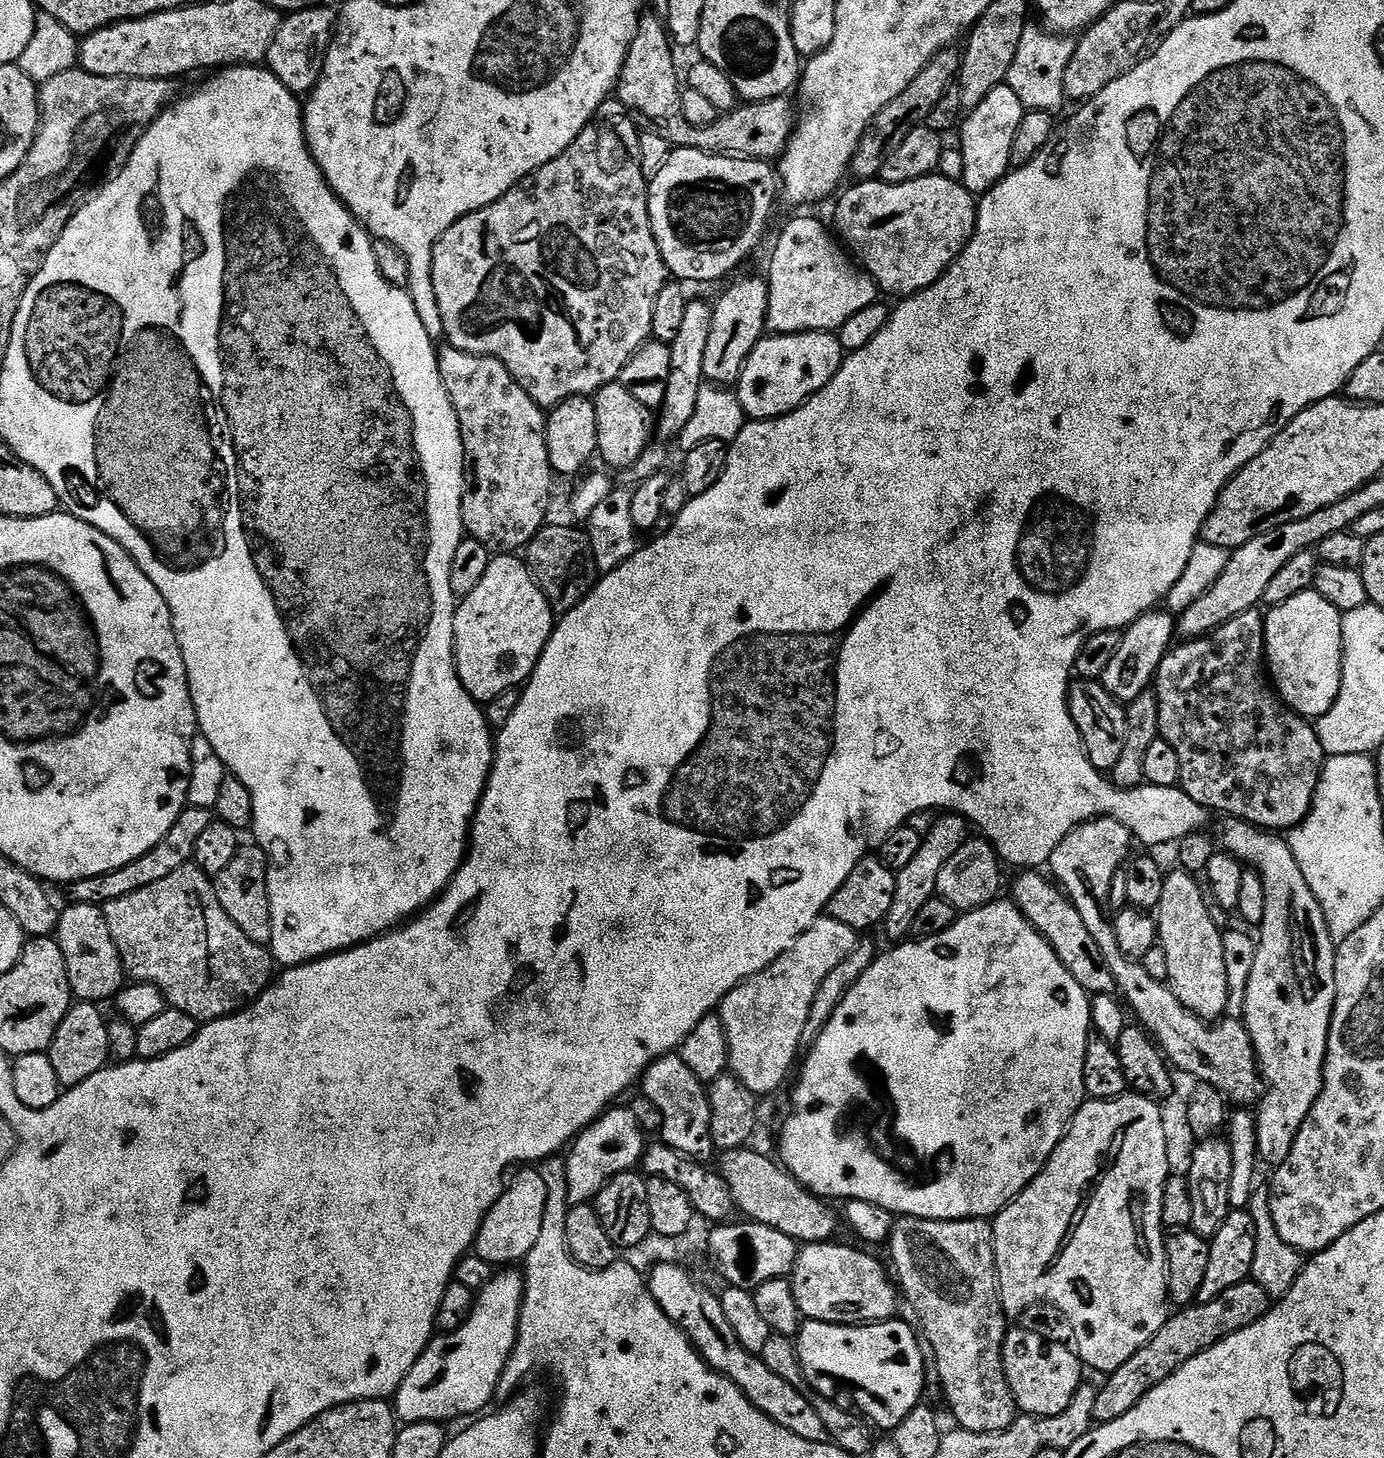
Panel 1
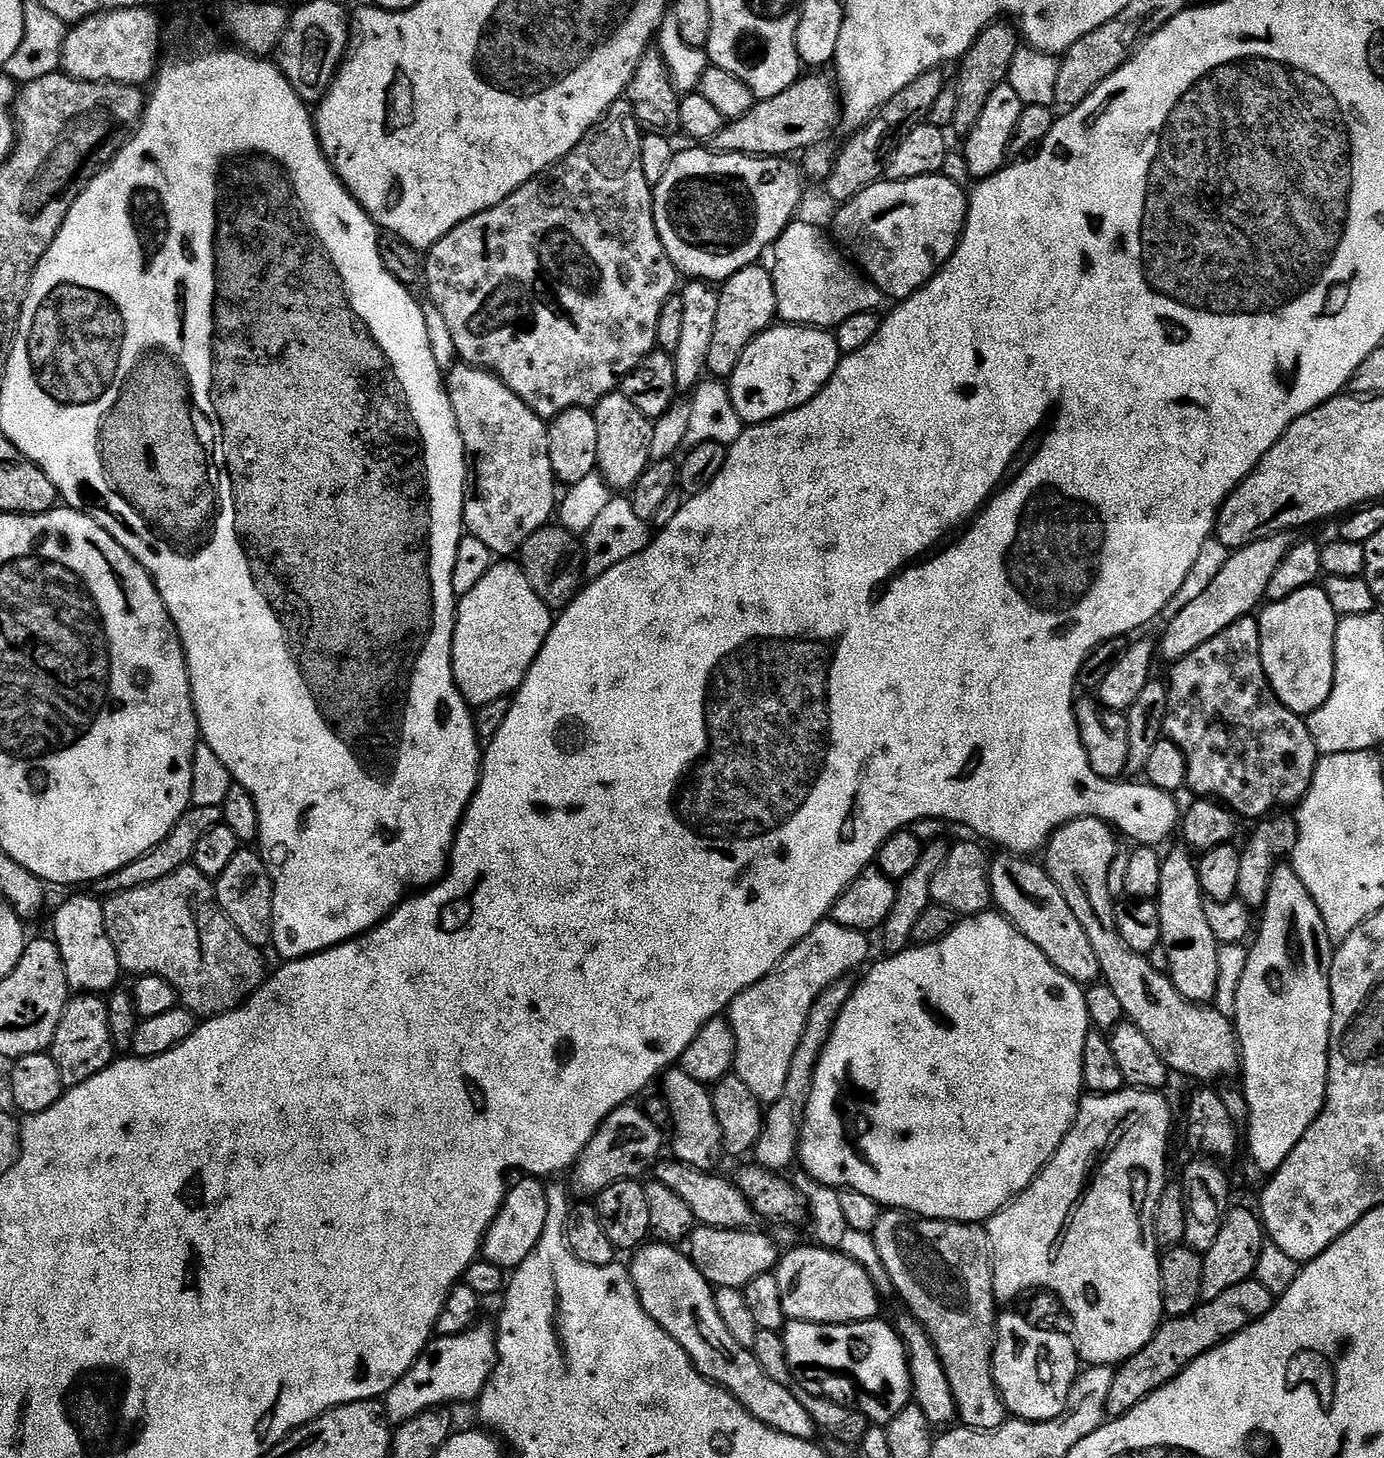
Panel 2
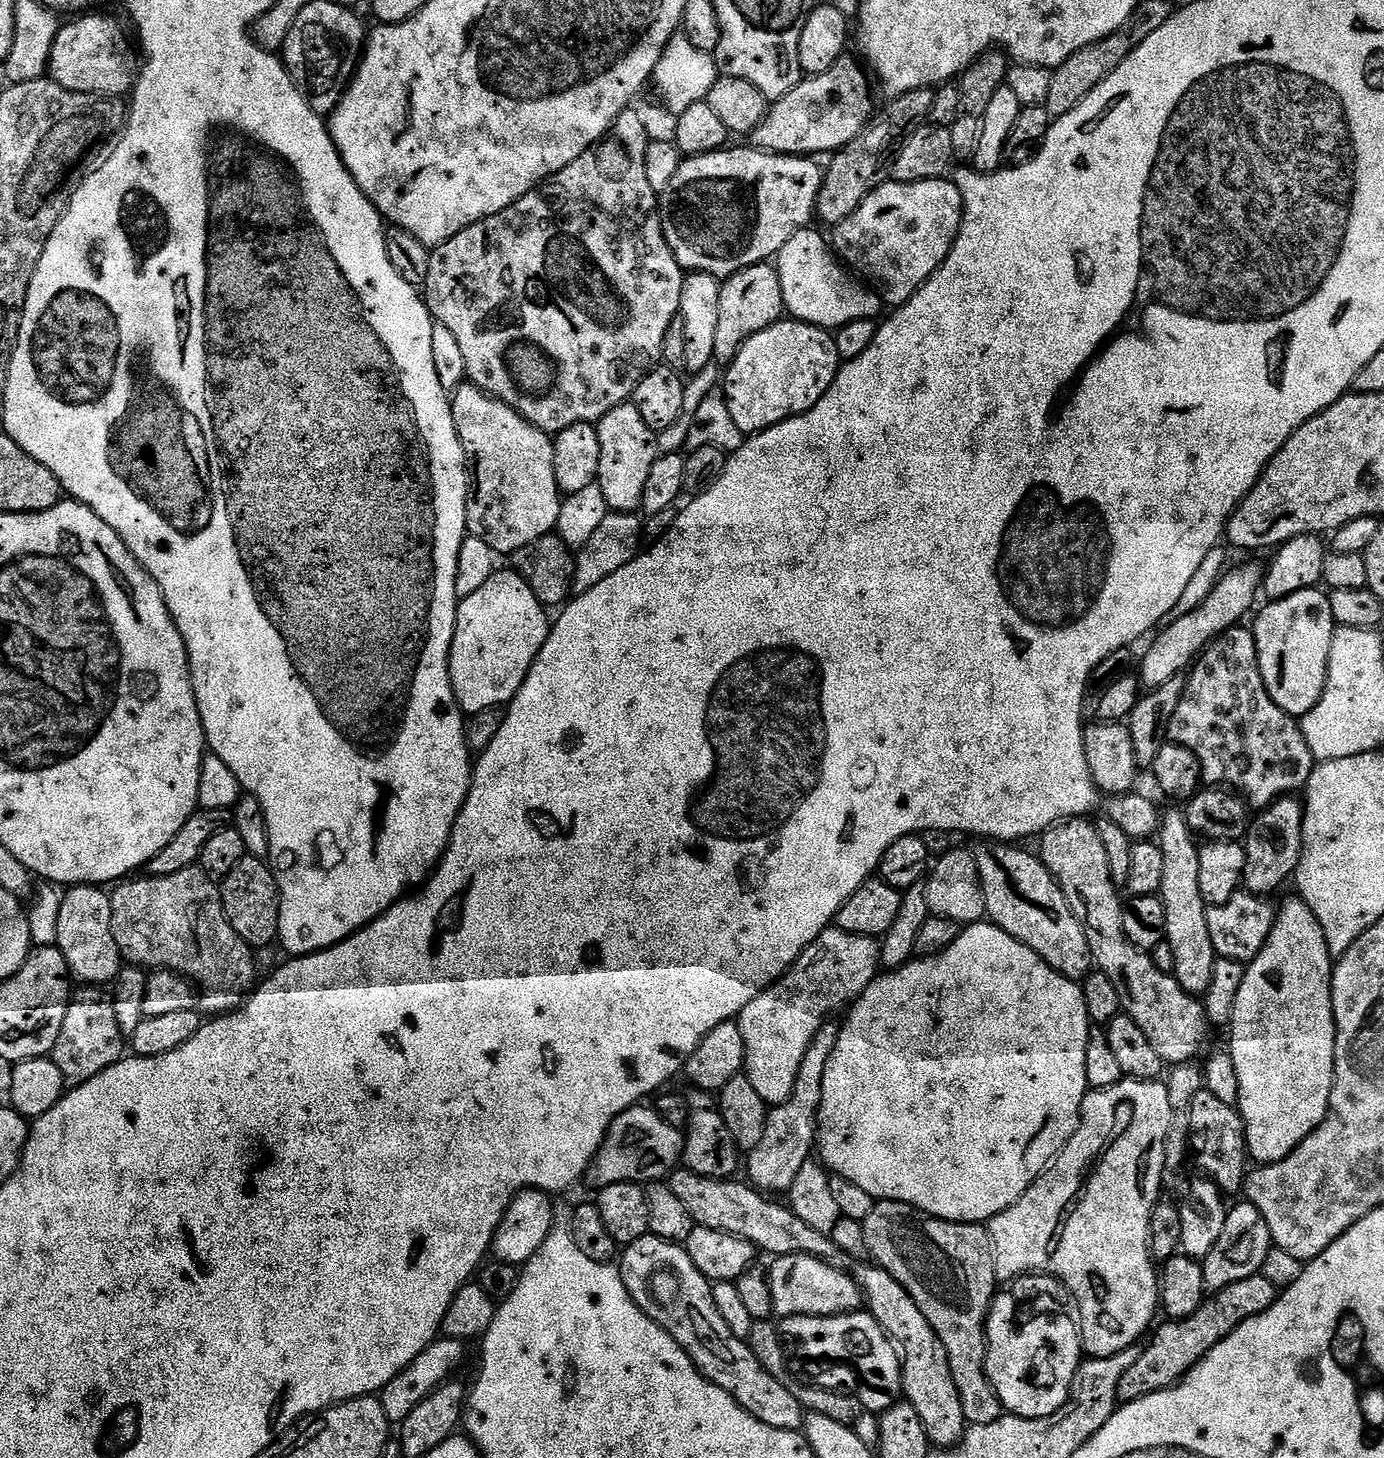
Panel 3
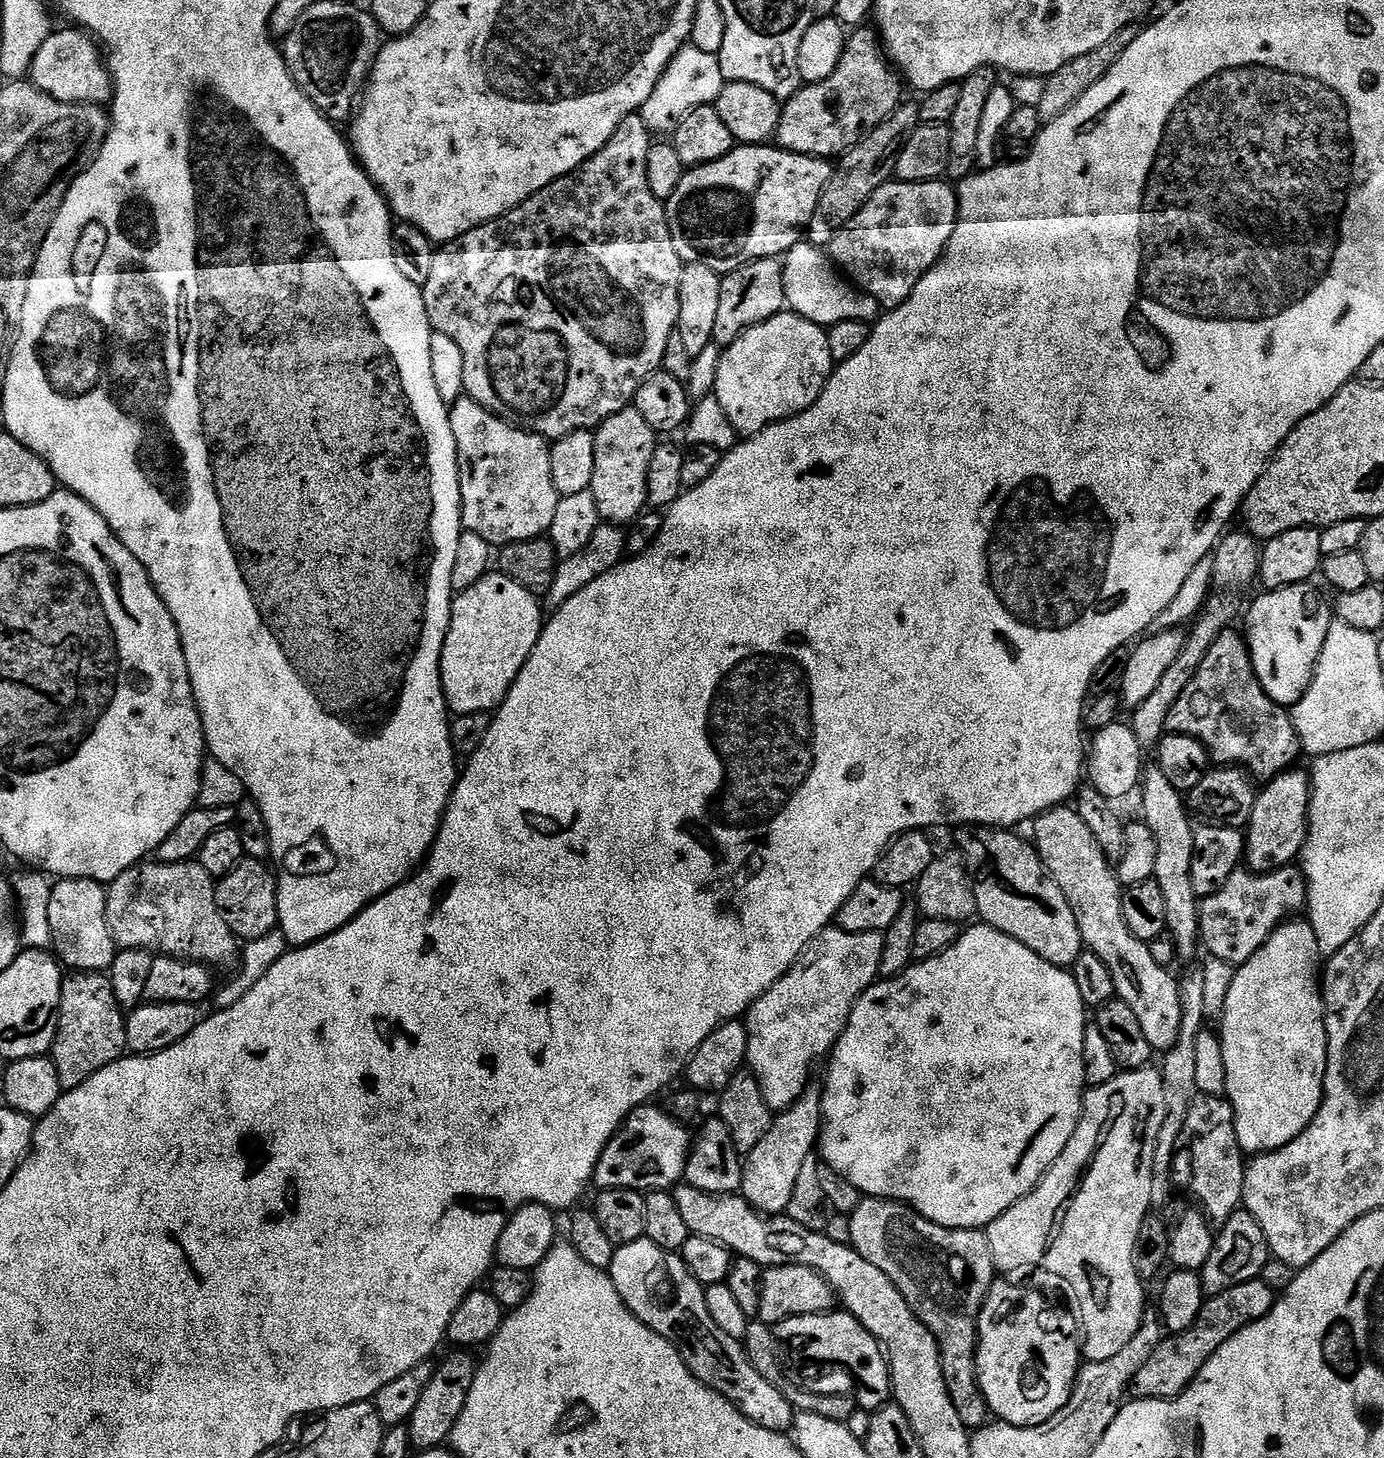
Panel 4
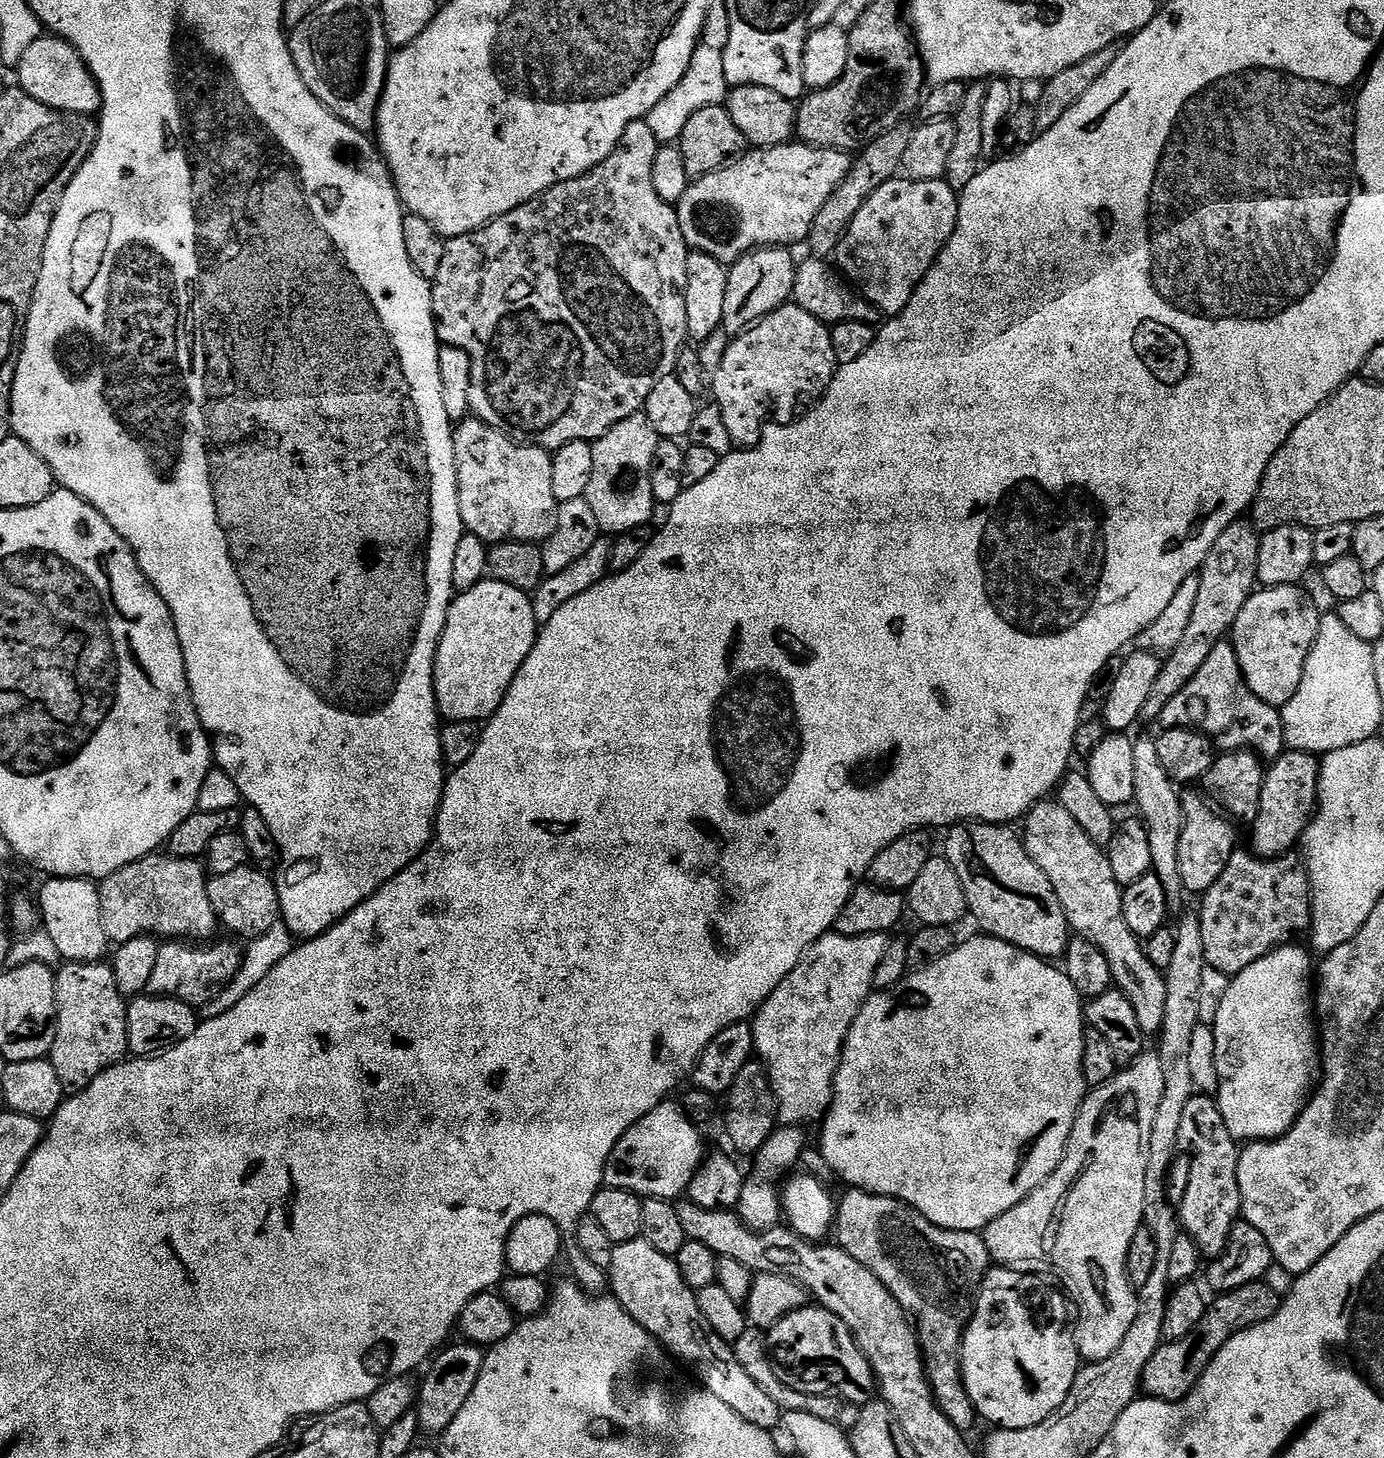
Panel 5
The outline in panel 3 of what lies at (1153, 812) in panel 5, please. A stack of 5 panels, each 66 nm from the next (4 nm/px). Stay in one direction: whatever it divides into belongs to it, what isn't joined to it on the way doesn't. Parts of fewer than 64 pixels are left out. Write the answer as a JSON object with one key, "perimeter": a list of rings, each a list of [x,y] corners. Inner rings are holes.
{"perimeter":[[[1172,807],[1163,813],[1158,829],[1158,843],[1162,850],[1162,886],[1158,895],[1166,906],[1166,939],[1170,950],[1174,950],[1175,978],[1186,991],[1204,994],[1217,958],[1210,942],[1210,930],[1206,930],[1206,914],[1210,908],[1202,898],[1202,890],[1198,890],[1200,850],[1197,837],[1190,830],[1183,811]]]}

